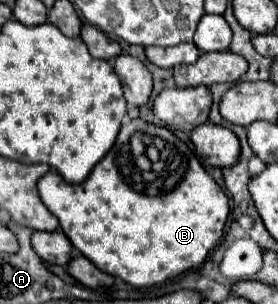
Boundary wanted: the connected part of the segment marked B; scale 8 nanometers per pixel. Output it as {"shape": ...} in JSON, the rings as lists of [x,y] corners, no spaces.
{"shape":[[[132,119],[128,125],[122,125],[118,137],[116,137],[116,143],[112,145],[112,149],[108,151],[108,155],[92,169],[92,173],[88,175],[86,181],[78,183],[78,185],[72,185],[72,183],[66,183],[56,171],[48,171],[40,181],[38,181],[38,191],[40,191],[40,197],[42,197],[42,203],[48,207],[50,213],[54,213],[60,221],[60,227],[64,229],[66,237],[72,241],[72,245],[84,255],[88,257],[100,271],[104,273],[110,273],[114,277],[120,277],[124,279],[126,283],[134,285],[134,287],[152,287],[152,285],[160,285],[168,279],[174,279],[178,277],[180,273],[188,271],[188,269],[194,269],[194,267],[200,267],[210,249],[214,249],[218,245],[218,241],[222,239],[222,233],[224,233],[224,225],[226,225],[226,219],[228,219],[228,213],[230,213],[230,199],[226,197],[226,193],[220,189],[220,185],[210,177],[210,173],[200,165],[198,157],[194,155],[194,151],[188,149],[186,143],[182,143],[176,135],[172,135],[170,129],[162,127],[162,125],[152,125],[144,119]]]}

